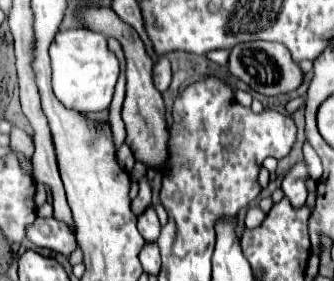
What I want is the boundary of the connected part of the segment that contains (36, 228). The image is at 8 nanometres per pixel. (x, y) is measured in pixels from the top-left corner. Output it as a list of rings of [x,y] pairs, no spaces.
[[[35,218],[35,222],[27,226],[27,240],[39,248],[47,248],[65,256],[77,248],[71,230],[55,218]]]

